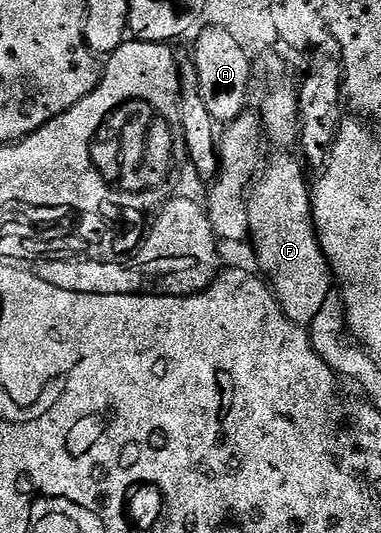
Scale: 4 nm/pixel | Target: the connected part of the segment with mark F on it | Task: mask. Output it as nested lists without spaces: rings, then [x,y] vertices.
[[[279,153],[264,164],[247,199],[249,237],[260,272],[266,277],[283,314],[304,327],[310,326],[333,289],[331,268],[315,232],[310,192],[300,163],[287,153]]]

